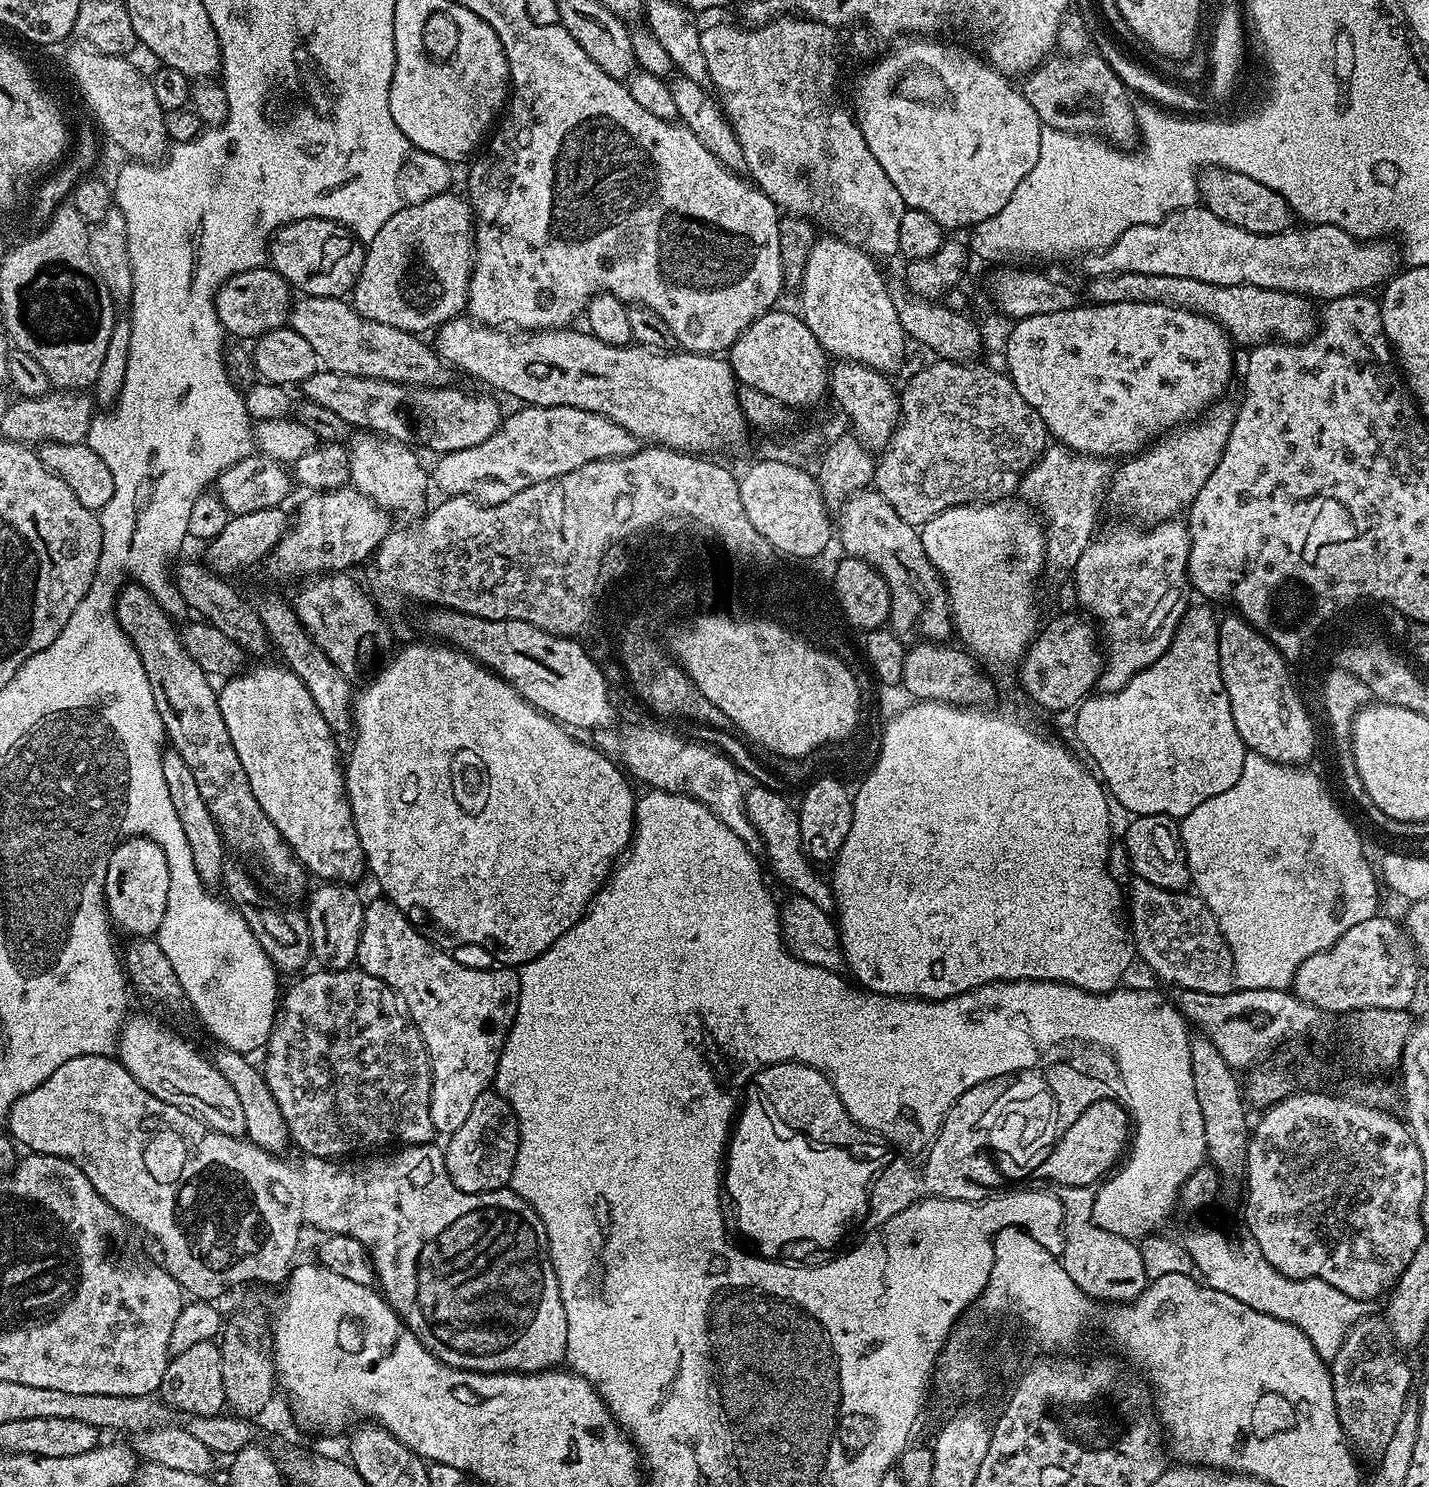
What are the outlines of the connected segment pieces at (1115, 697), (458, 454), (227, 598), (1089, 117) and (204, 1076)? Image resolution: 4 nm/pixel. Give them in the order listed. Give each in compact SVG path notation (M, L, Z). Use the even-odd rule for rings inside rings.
M1189 606L1166 654L1162 654L1158 662L1134 674L1122 690L1089 695L1074 709L1077 742L1096 763L1095 771L1109 797L1132 812L1128 814L1133 817L1162 814L1181 818L1190 814L1194 806L1206 802L1206 798L1230 790L1242 774L1246 749L1238 734L1238 726L1234 726L1230 698L1222 682L1219 641L1218 616L1208 608Z
M520 406L513 416L505 415L500 421L496 433L469 449L454 450L443 453L434 468L434 484L444 491L445 497L471 496L481 504L501 504L514 494L534 486L538 482L546 482L550 478L558 478L562 474L570 474L570 470L578 470L578 466L586 466L586 462L609 460L619 456L629 456L638 450L638 441L630 430L618 426L610 418L590 410L578 410L570 406L550 406L537 408L535 406Z
M184 564L174 572L174 583L176 589L182 594L185 605L197 612L197 617L203 618L213 624L223 634L232 638L234 642L252 658L260 658L264 651L270 648L270 641L262 622L258 618L255 607L248 604L240 597L238 589L225 577L217 576L211 568L200 564ZM201 564L201 565L200 565Z
M1053 54L1023 77L1022 91L1045 128L1103 138L1113 146L1137 143L1133 97L1099 54Z
M132 1014L125 1019L118 1037L118 1059L154 1098L162 1098L162 1102L170 1102L170 1106L191 1112L215 1132L239 1137L245 1135L246 1117L230 1082L222 1078L207 1055L191 1048L178 1033L171 1032L154 1017Z

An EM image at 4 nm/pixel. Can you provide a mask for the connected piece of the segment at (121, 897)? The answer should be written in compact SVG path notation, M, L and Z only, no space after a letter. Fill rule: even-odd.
M134 836L130 840L121 840L108 859L106 882L104 883L104 902L111 923L117 929L129 932L132 938L152 938L162 926L166 914L166 894L170 894L170 870L166 866L166 854L158 845L144 836Z

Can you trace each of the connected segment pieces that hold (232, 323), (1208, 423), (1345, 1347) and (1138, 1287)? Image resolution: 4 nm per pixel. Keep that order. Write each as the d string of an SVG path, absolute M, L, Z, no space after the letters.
M271 266L239 272L216 291L216 313L220 324L229 337L239 338L244 342L264 336L276 328L285 327L289 323L289 311L293 303L294 296L288 281Z
M1221 398L1195 422L1169 431L1139 454L1125 459L1121 463L1124 465L1115 469L1112 483L1106 489L1107 507L1144 526L1179 517L1194 498L1198 498L1198 490L1206 486L1206 478L1214 474L1214 466L1218 466L1226 450L1230 430L1236 421L1236 410L1237 405L1233 401L1231 404L1228 398Z
M1369 1314L1359 1320L1330 1361L1338 1422L1353 1449L1361 1457L1372 1458L1380 1457L1386 1450L1386 1442L1394 1435L1412 1388L1412 1368L1400 1357L1401 1349L1396 1347L1387 1320L1376 1316Z
M1062 1190L1061 1198L1064 1211L1062 1263L1066 1274L1074 1278L1074 1286L1078 1286L1078 1290L1085 1292L1091 1300L1105 1305L1126 1304L1138 1298L1149 1281L1146 1266L1142 1266L1139 1243L1110 1234L1110 1230L1102 1230L1102 1226L1094 1223L1094 1198L1087 1191Z

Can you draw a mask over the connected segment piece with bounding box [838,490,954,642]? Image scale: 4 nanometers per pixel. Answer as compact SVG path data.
M865 490L855 492L848 498L838 512L838 544L839 540L847 555L865 560L882 574L882 578L886 578L886 586L890 590L890 628L901 640L912 642L917 638L927 638L929 641L944 642L949 639L948 635L953 635L952 605L948 603L948 589L940 579L938 569L930 562L930 558L926 558L917 525L902 522L902 518L894 514L894 506L890 506L890 502L886 502L880 492Z

